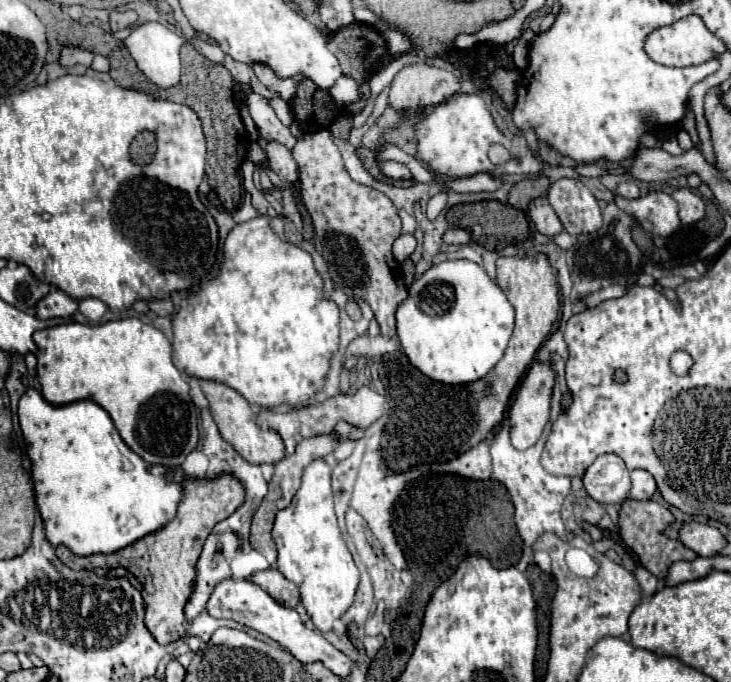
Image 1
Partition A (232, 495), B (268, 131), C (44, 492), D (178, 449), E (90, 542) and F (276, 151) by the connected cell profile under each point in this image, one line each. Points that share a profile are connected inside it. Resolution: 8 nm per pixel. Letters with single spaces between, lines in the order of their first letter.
A
B
C E
D
F

